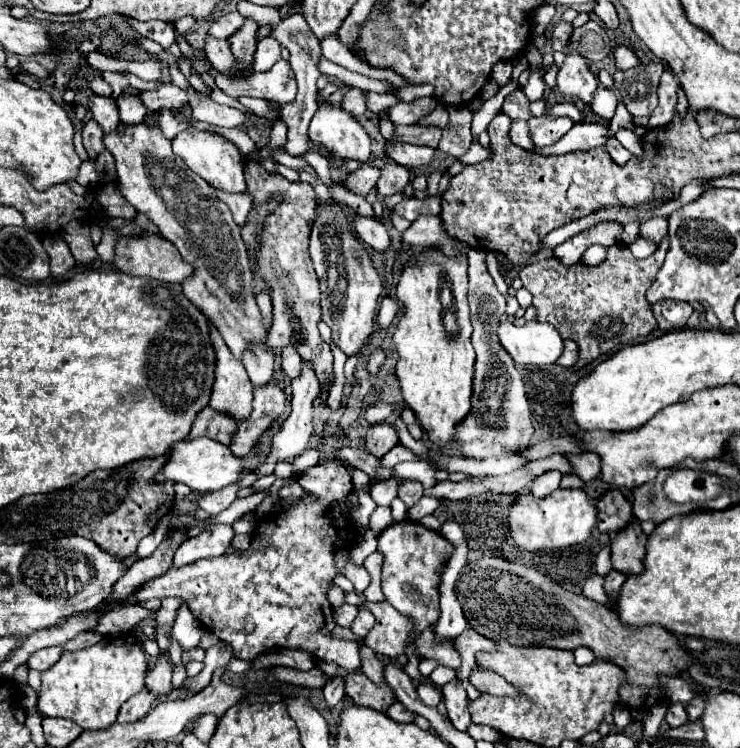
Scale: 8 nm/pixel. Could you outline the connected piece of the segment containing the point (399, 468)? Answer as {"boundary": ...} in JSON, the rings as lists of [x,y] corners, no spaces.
{"boundary":[[[415,460],[415,462],[401,462],[395,466],[395,472],[399,478],[409,478],[409,480],[419,480],[425,488],[431,488],[435,484],[433,476],[437,472],[437,468],[429,462],[421,462],[421,460]]]}

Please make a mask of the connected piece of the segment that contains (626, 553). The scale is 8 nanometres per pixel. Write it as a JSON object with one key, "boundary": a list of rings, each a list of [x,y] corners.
{"boundary":[[[633,520],[625,530],[617,534],[611,542],[611,564],[619,568],[625,576],[639,576],[643,572],[647,536],[641,532],[637,520]]]}

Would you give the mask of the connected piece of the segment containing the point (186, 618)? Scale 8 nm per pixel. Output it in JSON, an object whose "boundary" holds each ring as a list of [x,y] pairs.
{"boundary":[[[183,604],[183,608],[177,614],[177,620],[173,624],[171,634],[179,640],[183,650],[191,650],[191,648],[197,648],[199,638],[201,638],[203,632],[205,632],[203,624],[199,624],[199,620],[195,620],[195,616],[187,608],[187,604]]]}

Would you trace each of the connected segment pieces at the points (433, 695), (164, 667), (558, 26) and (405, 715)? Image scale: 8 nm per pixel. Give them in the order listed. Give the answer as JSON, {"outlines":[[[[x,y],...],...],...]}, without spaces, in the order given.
{"outlines":[[[[423,682],[423,684],[417,684],[417,694],[419,698],[427,704],[427,706],[437,706],[441,702],[441,692],[429,684],[429,682]]],[[[159,652],[153,668],[149,668],[145,676],[145,686],[157,694],[157,698],[165,698],[171,692],[171,672],[173,672],[173,662],[169,654]]],[[[563,20],[555,22],[555,26],[551,30],[551,46],[553,46],[553,50],[565,50],[567,44],[569,44],[571,32],[573,32],[571,24],[567,24]]],[[[395,702],[389,710],[387,710],[387,716],[391,716],[395,722],[413,722],[415,720],[415,714],[409,712],[407,708],[403,708],[403,704]]]]}

